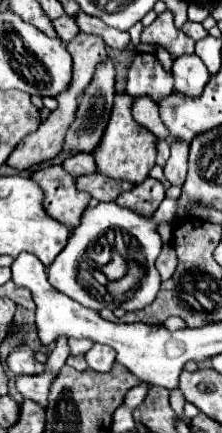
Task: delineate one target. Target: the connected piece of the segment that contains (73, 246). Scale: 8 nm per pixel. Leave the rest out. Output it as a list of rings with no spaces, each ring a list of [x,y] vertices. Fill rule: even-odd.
[[[164,199],[160,207],[152,215],[140,215],[130,207],[120,207],[116,201],[102,201],[96,207],[88,207],[82,213],[80,225],[72,229],[68,245],[60,251],[54,263],[48,267],[48,281],[58,291],[66,293],[70,299],[78,301],[88,309],[144,309],[156,299],[160,289],[160,273],[154,267],[156,257],[162,249],[162,237],[158,233],[158,225],[170,221],[176,213],[176,199]],[[110,241],[114,241],[114,249],[126,245],[126,283],[114,287],[112,281],[94,265],[92,253],[106,253],[112,249]],[[128,245],[138,245],[138,257],[128,257]]]

